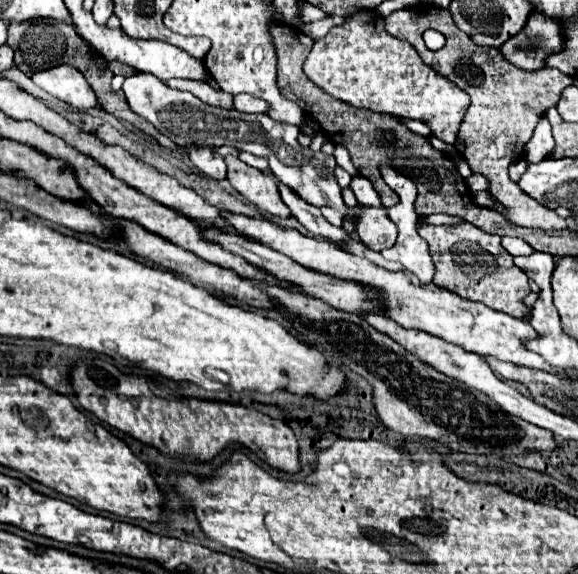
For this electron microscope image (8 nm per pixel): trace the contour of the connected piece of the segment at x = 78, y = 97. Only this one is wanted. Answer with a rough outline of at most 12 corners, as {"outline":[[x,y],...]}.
{"outline":[[73,66],[31,74],[45,92],[73,108],[97,106],[95,92]]}

